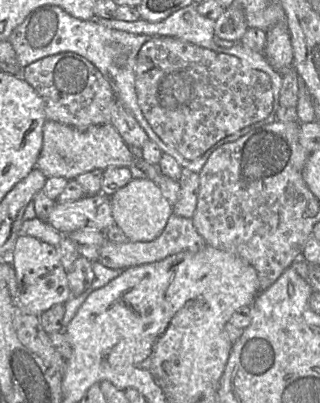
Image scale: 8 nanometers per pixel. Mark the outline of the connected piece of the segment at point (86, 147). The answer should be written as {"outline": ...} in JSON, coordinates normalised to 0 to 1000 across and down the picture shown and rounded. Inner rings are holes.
{"outline":[[[159,298],[138,305],[134,360],[109,414],[147,442],[200,439],[219,447],[288,422],[325,424],[338,417],[378,412],[441,419],[500,467],[538,511],[553,501],[563,476],[556,447],[513,434],[497,407],[469,407],[447,390],[419,385],[347,305],[269,318],[238,318]]]}

